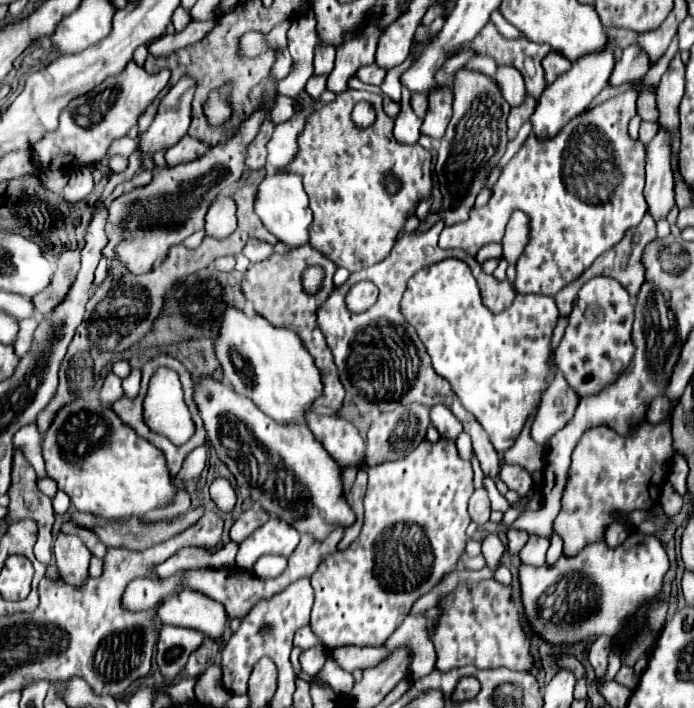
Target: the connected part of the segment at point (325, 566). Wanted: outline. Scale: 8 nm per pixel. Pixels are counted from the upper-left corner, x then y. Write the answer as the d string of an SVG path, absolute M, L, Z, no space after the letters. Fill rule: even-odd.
M424 440L412 454L408 454L406 458L400 458L400 460L392 460L392 462L382 462L382 464L376 464L368 470L368 490L366 490L366 496L364 496L364 526L362 526L362 532L360 536L344 550L344 552L334 552L330 554L322 564L320 568L316 570L316 574L312 576L312 586L314 586L314 594L316 594L316 602L314 602L314 608L312 608L312 620L310 620L310 626L314 630L314 634L324 642L326 648L338 648L338 646L348 646L348 644L354 644L354 646L382 646L388 636L402 624L402 620L408 616L414 600L422 594L426 594L430 588L434 588L444 574L452 572L456 566L458 566L458 558L464 550L464 546L458 546L462 544L462 536L464 536L464 530L468 528L470 524L470 516L468 516L468 500L474 492L474 486L472 486L472 466L470 462L462 460L458 456L458 450L456 450L456 444L450 442L450 440L438 440L438 442L428 442ZM450 552L450 560L446 560L444 556Z

